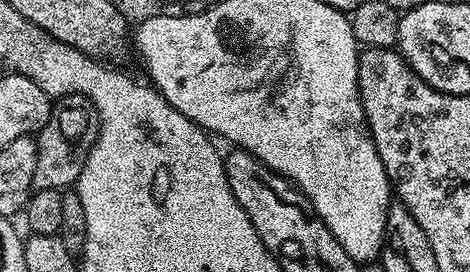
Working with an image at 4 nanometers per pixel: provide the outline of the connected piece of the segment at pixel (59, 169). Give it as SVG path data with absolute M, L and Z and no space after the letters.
M71 93L59 98L53 104L46 127L42 127L40 132L35 134L36 146L38 147L38 163L34 163L33 190L59 189L64 191L75 186L82 175L82 167L86 167L86 159L94 147L98 134L100 134L100 117L96 114L96 109L92 106L88 97L83 97L80 93Z

